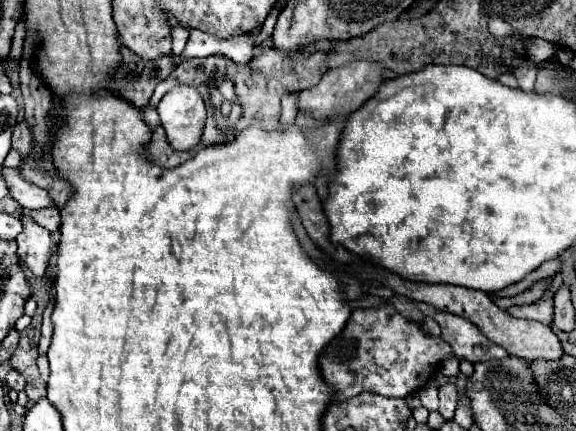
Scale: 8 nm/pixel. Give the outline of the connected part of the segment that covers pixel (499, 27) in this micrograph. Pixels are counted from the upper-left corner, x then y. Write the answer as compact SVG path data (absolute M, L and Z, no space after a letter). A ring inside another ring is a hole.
M499 17L489 19L489 31L491 31L493 35L499 35L499 37L509 37L509 35L515 35L513 27L511 27L507 21L499 19Z

